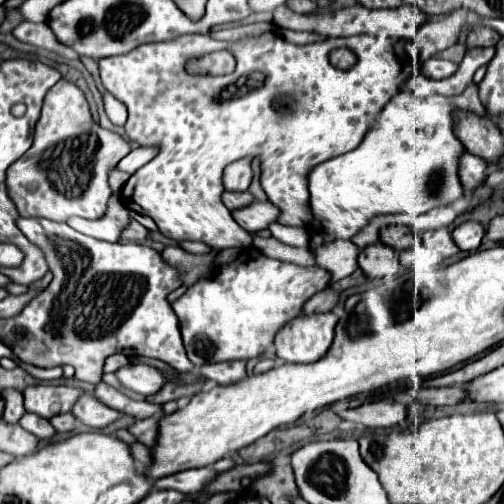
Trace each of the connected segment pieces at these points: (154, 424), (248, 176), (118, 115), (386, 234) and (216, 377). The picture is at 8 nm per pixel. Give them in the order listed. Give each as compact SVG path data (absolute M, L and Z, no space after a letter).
M143 419L143 421L137 421L133 427L129 427L129 431L137 437L139 443L153 447L157 443L157 435L159 435L159 421Z
M249 157L233 161L231 165L225 167L223 185L227 191L247 191L251 179L253 179L253 171L251 171L251 159Z
M103 93L103 103L105 103L105 111L107 111L109 119L115 125L123 125L127 121L127 109L121 101L117 101L117 97L113 97L109 93Z
M395 225L395 227L385 227L381 231L381 243L393 247L395 251L403 251L411 247L413 241L413 231L407 225Z
M227 361L227 363L211 363L211 365L203 365L199 369L201 375L205 375L207 379L215 381L217 385L233 385L241 379L245 379L247 375L247 365L245 361Z

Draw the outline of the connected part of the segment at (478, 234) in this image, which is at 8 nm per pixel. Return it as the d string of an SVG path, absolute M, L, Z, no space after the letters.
M467 221L467 223L461 223L455 231L453 231L453 241L457 243L457 247L461 251L477 251L481 241L485 237L485 227L481 223L475 223L475 221Z

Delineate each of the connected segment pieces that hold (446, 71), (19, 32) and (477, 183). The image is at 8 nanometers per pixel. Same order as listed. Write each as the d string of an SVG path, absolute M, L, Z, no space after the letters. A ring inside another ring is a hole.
M427 59L423 63L423 75L429 79L445 79L451 77L457 71L457 63L445 61L445 59Z
M22 21L19 27L15 27L13 35L23 41L23 43L29 43L29 45L35 45L35 47L41 47L41 49L47 49L47 51L53 51L61 57L67 57L67 59L79 59L79 55L69 49L67 45L61 45L59 41L55 41L55 35L53 31L49 29L49 25L46 22L31 23L28 21Z
M465 153L461 157L459 169L461 169L461 183L463 183L465 191L479 189L483 185L485 177L487 177L487 165L485 165L485 161L481 157L471 155L471 153Z

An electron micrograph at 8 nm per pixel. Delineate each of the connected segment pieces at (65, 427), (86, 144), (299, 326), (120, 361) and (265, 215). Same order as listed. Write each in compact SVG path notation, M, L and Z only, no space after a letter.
M63 413L63 415L55 415L53 419L49 419L51 425L59 431L59 433L67 433L75 429L75 417L71 413Z
M61 79L45 95L41 117L35 125L31 149L7 169L7 191L21 217L67 221L69 217L99 219L111 197L109 171L131 151L117 133L93 121L83 91Z
M335 313L295 317L275 335L277 357L287 363L313 363L325 357L333 343L337 321Z
M117 353L108 357L105 361L105 373L112 373L117 371L117 369L128 365L130 360L127 356Z
M269 201L265 203L251 203L243 209L237 209L231 213L233 219L249 233L257 233L261 229L265 229L269 223L273 223L279 215L279 209L275 205L271 205Z

